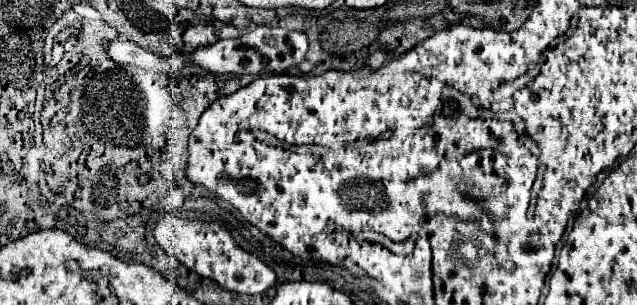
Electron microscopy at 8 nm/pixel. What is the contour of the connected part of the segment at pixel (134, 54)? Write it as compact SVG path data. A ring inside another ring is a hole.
M119 38L111 44L107 44L107 52L115 62L121 64L133 64L139 66L143 70L153 70L153 72L177 72L179 66L183 64L183 56L175 56L169 60L163 60L161 56L155 56L153 52L147 52L143 48L139 48L137 44L125 40L121 42Z

